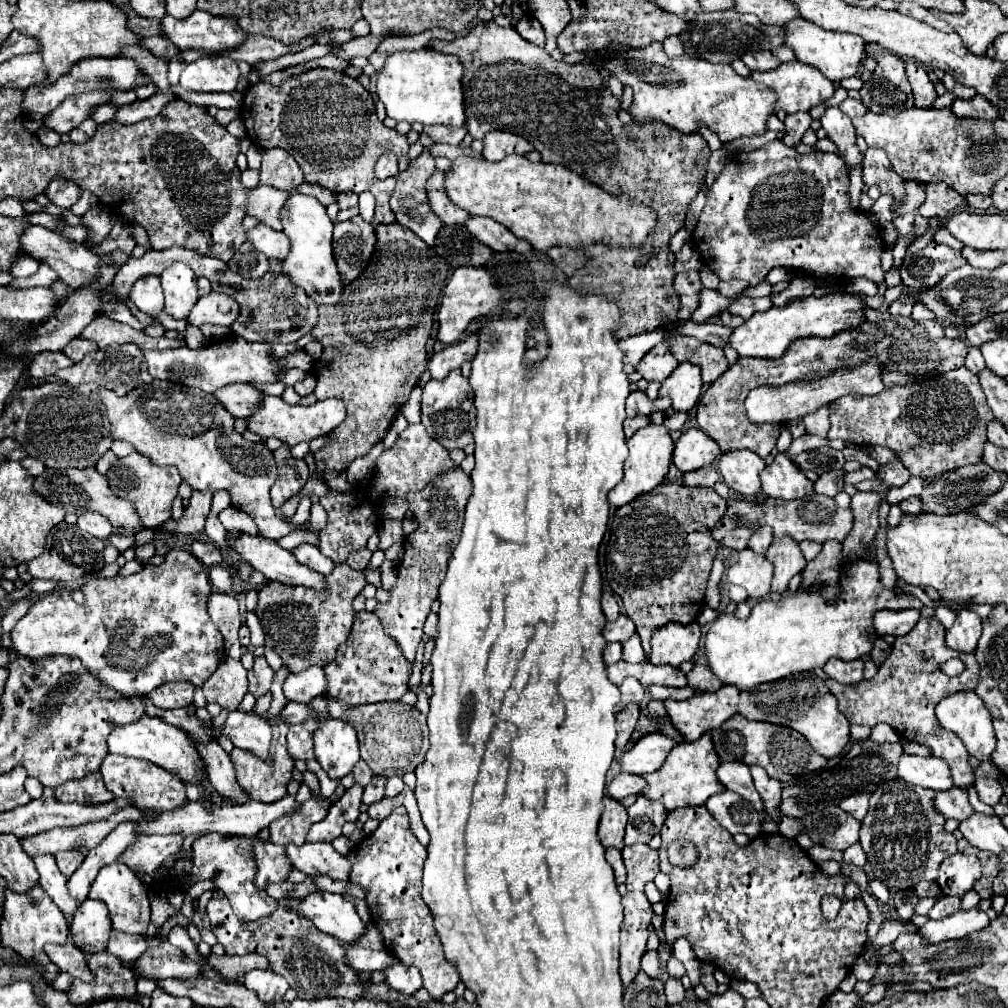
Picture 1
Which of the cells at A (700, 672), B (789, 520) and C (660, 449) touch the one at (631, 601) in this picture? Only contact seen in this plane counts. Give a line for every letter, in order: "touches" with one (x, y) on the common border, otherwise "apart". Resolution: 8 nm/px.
A: apart
B: touches (716, 523)
C: touches (641, 494)

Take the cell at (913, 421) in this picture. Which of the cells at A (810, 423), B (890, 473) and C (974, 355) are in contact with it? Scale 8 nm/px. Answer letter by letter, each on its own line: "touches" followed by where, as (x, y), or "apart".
A: touches (829, 419)
B: touches (905, 467)
C: touches (969, 370)

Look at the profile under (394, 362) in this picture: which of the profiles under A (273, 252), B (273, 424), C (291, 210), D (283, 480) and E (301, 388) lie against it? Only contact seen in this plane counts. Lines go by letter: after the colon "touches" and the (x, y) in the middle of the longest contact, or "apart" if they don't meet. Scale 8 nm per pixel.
A: apart
B: touches (345, 409)
C: touches (334, 303)
D: touches (294, 494)
E: touches (314, 379)

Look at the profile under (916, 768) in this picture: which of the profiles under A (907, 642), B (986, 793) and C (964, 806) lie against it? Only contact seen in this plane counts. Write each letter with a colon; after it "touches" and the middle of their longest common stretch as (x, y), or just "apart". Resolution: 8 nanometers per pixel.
A: touches (946, 764)
B: apart
C: touches (944, 789)

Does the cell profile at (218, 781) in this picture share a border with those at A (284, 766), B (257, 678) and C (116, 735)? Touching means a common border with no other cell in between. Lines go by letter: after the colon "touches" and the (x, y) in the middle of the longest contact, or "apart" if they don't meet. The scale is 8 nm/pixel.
A: touches (235, 773)
B: apart
C: touches (201, 759)

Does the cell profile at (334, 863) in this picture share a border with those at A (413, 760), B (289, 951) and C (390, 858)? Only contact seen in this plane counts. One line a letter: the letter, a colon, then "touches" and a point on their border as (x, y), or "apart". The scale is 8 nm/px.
A: apart
B: apart
C: touches (350, 867)

